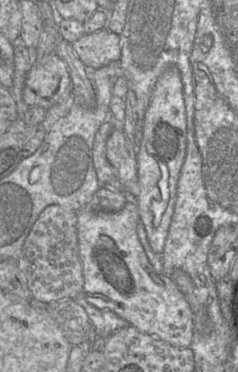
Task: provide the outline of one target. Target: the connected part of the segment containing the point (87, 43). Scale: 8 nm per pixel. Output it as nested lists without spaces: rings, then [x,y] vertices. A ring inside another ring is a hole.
[[[107,28],[84,34],[72,46],[88,69],[98,69],[119,62],[121,57],[120,35]]]

